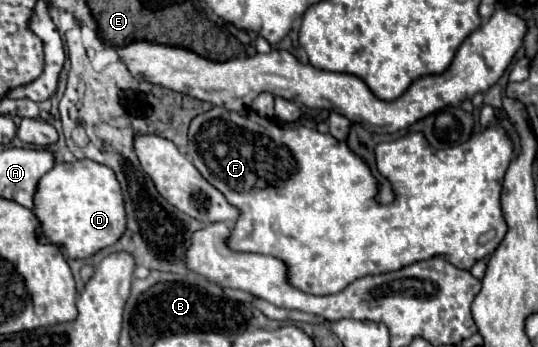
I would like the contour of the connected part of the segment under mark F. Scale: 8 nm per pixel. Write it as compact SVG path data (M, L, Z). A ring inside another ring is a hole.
M212 107L194 117L188 133L188 157L192 157L202 177L240 211L226 239L232 251L272 255L286 263L286 277L294 289L312 295L332 295L360 277L398 271L430 257L442 257L454 267L470 271L476 261L496 251L500 239L504 239L500 193L504 171L512 161L512 143L498 125L474 137L470 143L452 145L448 149L430 147L420 133L378 145L376 167L384 171L396 195L390 205L376 203L376 179L364 159L350 151L346 143L336 141L330 133L308 127L288 129L276 125L254 111L236 113L224 107Z

